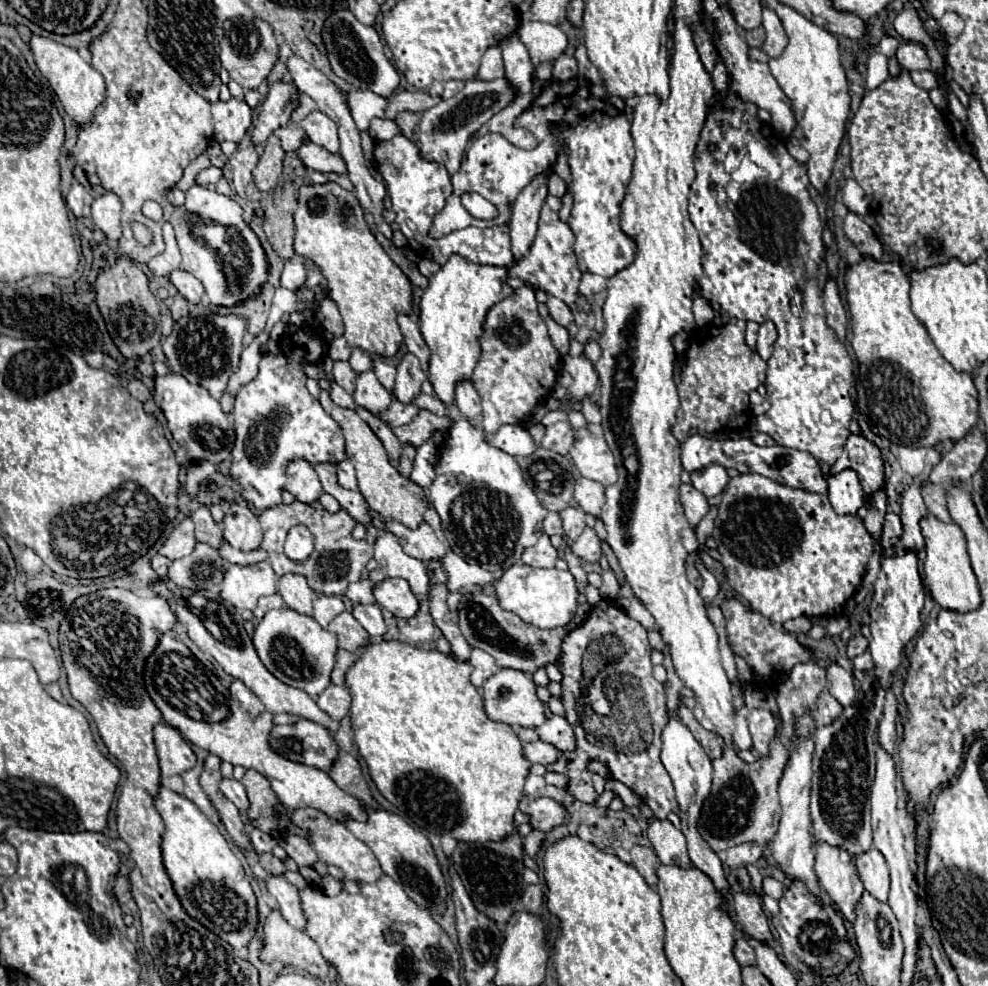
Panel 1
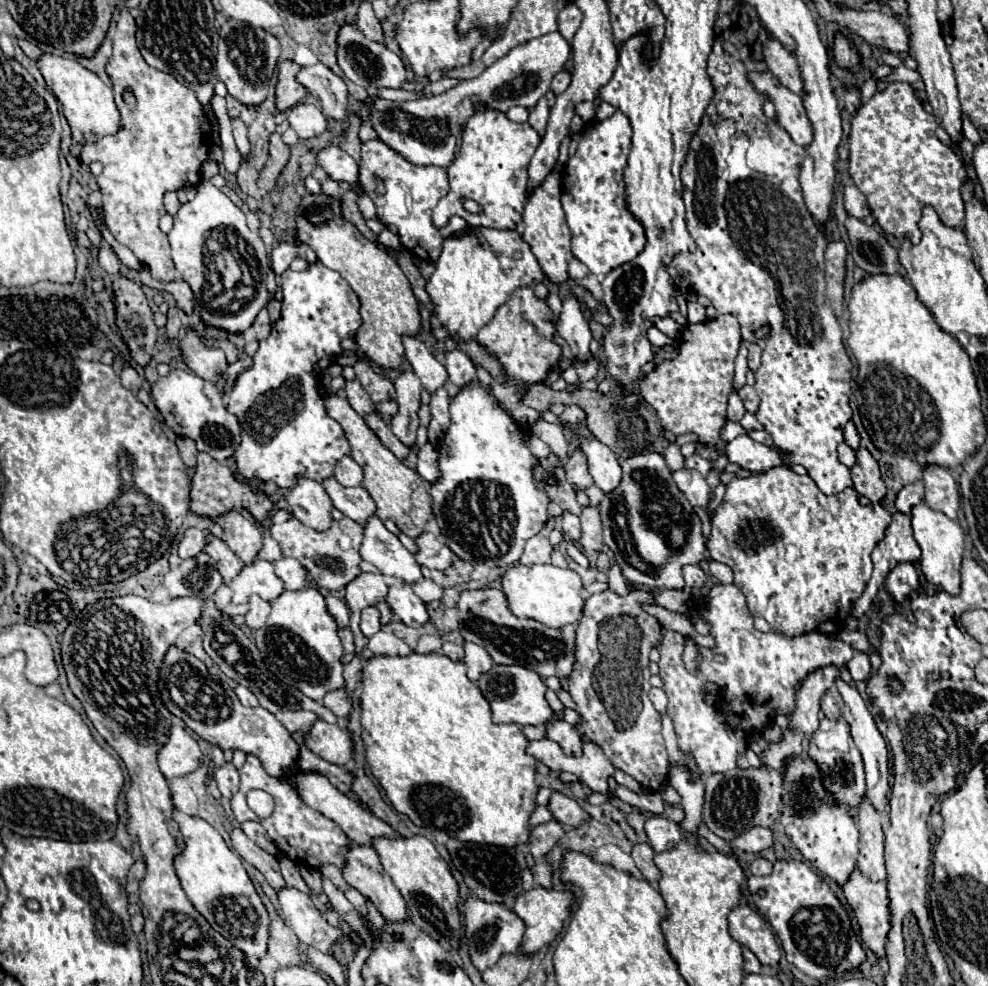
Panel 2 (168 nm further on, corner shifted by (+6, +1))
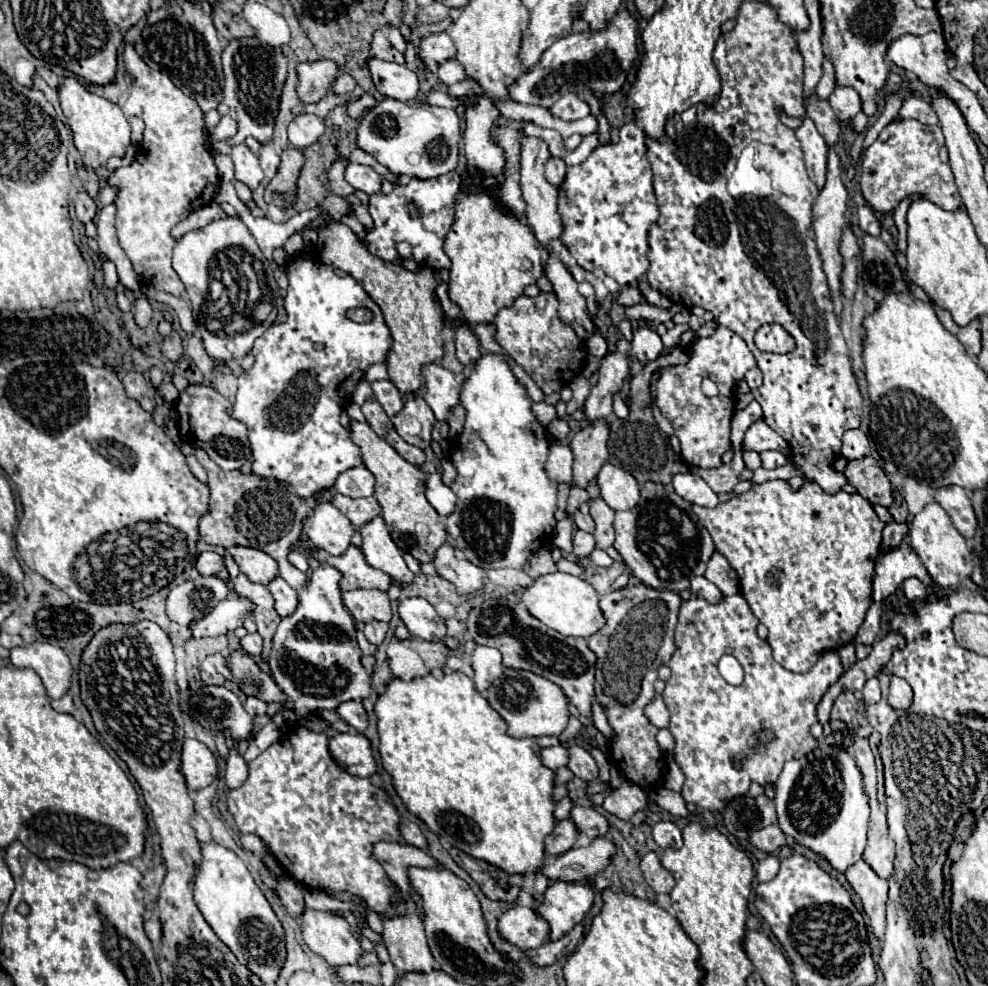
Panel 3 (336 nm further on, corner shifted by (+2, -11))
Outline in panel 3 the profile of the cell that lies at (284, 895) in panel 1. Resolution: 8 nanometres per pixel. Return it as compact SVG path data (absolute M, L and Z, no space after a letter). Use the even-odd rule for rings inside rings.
M307 908L301 916L301 932L311 952L323 956L331 966L357 964L363 956L363 948L351 934L347 920L331 912Z

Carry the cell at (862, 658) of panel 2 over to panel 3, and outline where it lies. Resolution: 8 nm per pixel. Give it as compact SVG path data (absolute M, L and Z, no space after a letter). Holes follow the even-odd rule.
M871 678L865 682L865 688L863 688L863 700L865 704L875 704L881 700L881 690L879 690L879 682L877 678Z

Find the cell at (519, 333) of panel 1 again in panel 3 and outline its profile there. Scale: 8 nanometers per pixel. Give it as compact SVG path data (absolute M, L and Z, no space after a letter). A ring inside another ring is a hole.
M541 292L535 298L519 296L509 308L501 308L497 318L497 340L503 350L533 378L533 382L545 392L553 394L577 378L583 370L587 348L579 336L559 318L557 298L549 292Z

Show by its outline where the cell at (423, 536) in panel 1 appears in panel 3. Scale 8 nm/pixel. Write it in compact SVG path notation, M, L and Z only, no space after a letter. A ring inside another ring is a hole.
M443 544L437 550L437 556L433 560L439 576L447 578L449 582L453 582L457 589L457 594L467 596L473 592L483 590L487 574L483 568L471 564L469 560L459 560L455 558L455 550L449 544Z

